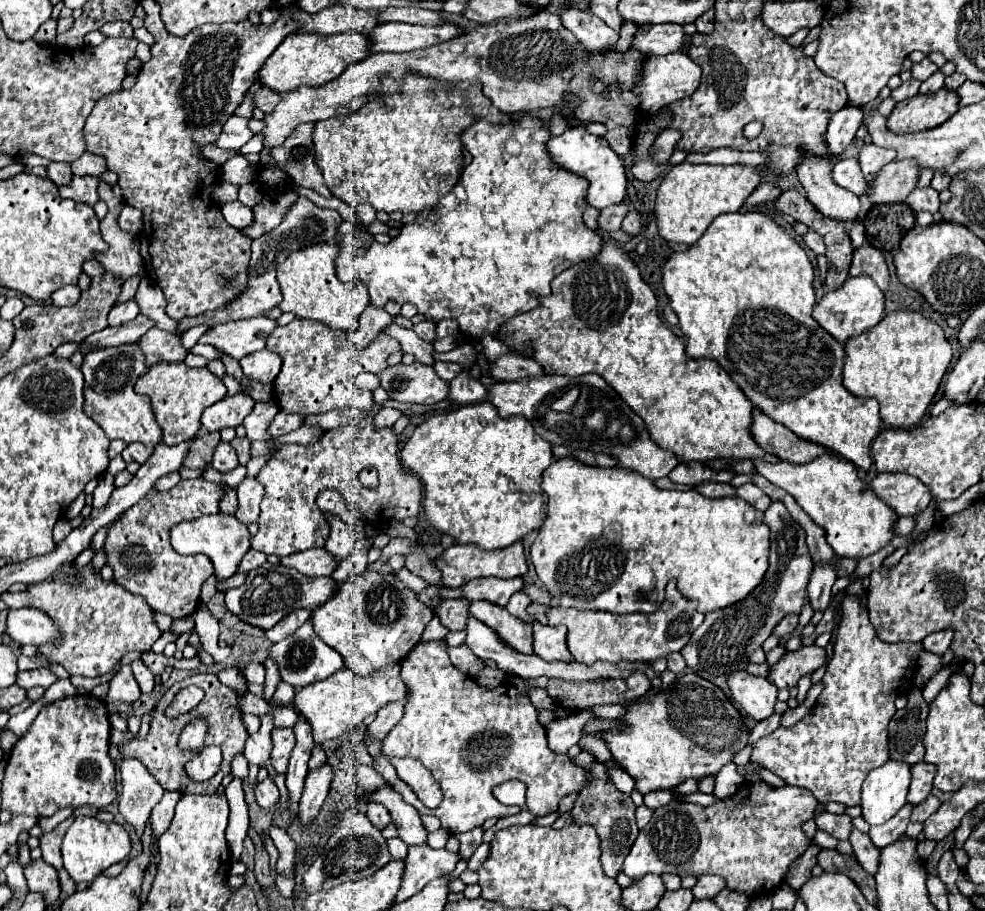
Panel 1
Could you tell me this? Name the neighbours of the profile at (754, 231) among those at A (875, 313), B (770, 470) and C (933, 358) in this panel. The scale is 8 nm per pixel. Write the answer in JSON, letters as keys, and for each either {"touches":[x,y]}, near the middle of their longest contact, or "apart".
{"A":{"touches":[823,327]},"B":{"touches":[847,459]},"C":{"touches":[858,395]}}

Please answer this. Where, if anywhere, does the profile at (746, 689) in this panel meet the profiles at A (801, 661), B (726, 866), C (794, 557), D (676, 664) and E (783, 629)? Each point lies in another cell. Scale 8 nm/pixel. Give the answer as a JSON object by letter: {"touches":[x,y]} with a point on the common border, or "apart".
{"A":{"touches":[772,683]},"B":"apart","C":{"touches":[730,675]},"D":"apart","E":"apart"}

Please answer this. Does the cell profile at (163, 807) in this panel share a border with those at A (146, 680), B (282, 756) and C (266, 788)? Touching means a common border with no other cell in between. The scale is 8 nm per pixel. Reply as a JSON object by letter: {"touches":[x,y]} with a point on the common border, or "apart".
{"A":"apart","B":"apart","C":"apart"}

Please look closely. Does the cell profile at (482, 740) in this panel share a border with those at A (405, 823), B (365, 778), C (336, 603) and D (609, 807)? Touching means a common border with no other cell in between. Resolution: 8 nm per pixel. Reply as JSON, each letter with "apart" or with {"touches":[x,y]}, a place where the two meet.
{"A":{"touches":[404,799]},"B":{"touches":[380,774]},"C":{"touches":[409,652]},"D":{"touches":[590,781]}}

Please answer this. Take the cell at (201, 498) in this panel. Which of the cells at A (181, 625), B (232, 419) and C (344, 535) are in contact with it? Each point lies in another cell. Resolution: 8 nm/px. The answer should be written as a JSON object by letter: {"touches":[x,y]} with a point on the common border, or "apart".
{"A":{"touches":[182,617]},"B":"apart","C":"apart"}

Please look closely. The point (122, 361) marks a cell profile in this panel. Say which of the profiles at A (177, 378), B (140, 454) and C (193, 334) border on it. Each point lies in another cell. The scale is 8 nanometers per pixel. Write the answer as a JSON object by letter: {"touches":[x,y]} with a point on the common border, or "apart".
{"A":{"touches":[150,404]},"B":{"touches":[141,443]},"C":"apart"}

